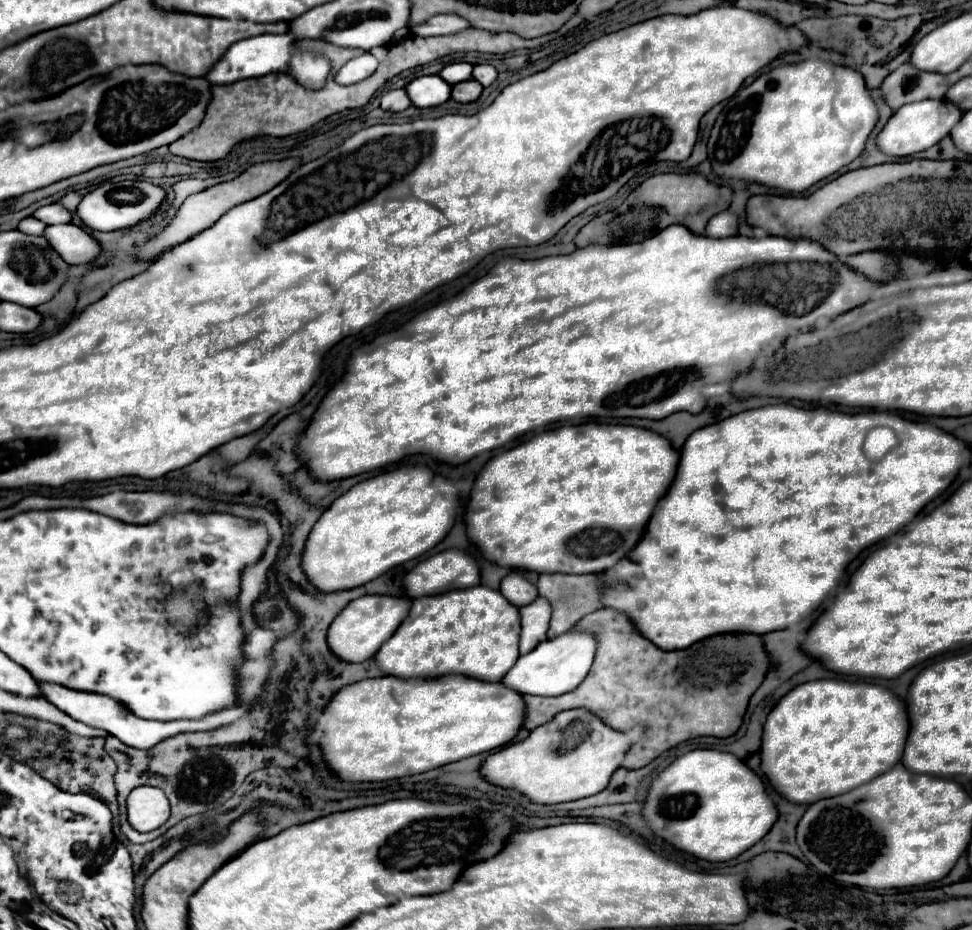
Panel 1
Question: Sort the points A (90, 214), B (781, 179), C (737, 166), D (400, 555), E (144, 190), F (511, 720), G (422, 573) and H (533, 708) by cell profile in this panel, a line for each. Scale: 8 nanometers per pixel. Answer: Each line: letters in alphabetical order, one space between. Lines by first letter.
A E
B C
D
F
G
H

